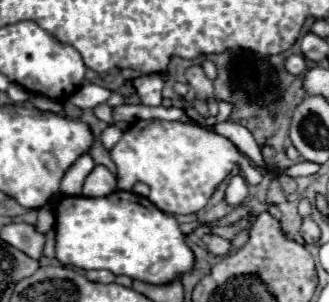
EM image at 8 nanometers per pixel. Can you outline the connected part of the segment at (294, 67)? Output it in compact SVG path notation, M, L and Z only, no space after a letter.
M290 56L286 60L286 70L294 76L300 76L306 70L306 58L304 56Z

